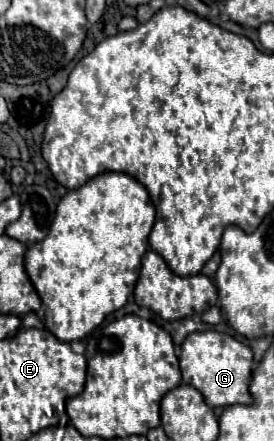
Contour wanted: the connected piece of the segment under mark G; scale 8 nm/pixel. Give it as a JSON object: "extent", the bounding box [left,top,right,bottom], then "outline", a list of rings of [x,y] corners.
{"extent":[179,329,253,407],"outline":[[[213,329],[187,335],[179,355],[183,383],[193,385],[203,395],[209,407],[251,403],[251,393],[249,393],[251,363],[253,363],[253,353],[245,343],[237,341],[227,333],[219,333]]]}

